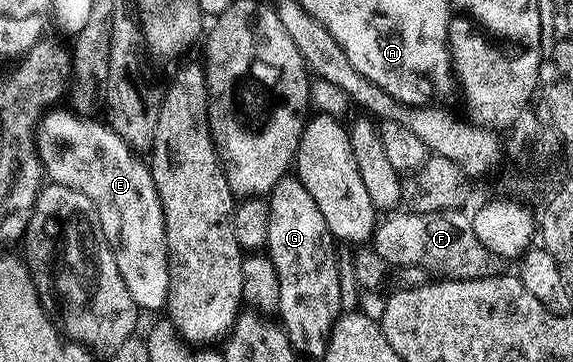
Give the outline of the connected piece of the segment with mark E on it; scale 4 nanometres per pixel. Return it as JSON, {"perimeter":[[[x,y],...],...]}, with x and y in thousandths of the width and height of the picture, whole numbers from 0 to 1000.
{"perimeter":[[[86,309],[63,348],[63,417],[70,431],[70,448],[77,456],[79,481],[96,508],[122,517],[150,539],[150,550],[157,550],[168,583],[168,608],[175,613],[175,633],[202,702],[206,749],[227,804],[239,856],[284,856],[293,840],[293,785],[297,782],[293,674],[286,635],[283,561],[265,492],[264,464],[253,448],[250,456],[244,448],[250,442],[187,343],[173,345],[171,337],[154,334],[161,329],[148,329],[131,309],[117,309]]]}

